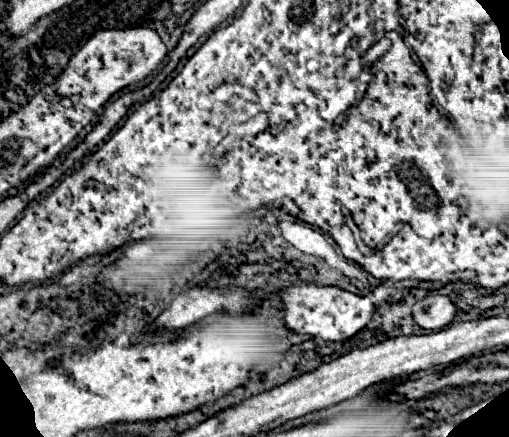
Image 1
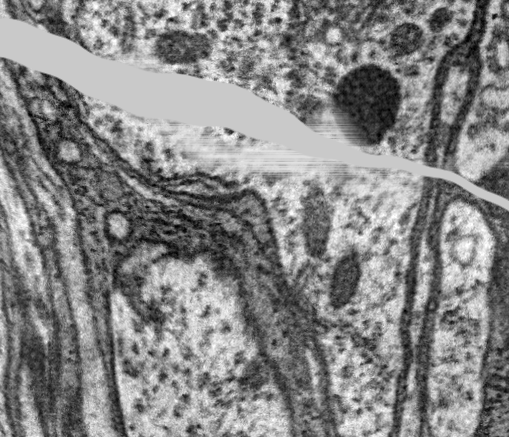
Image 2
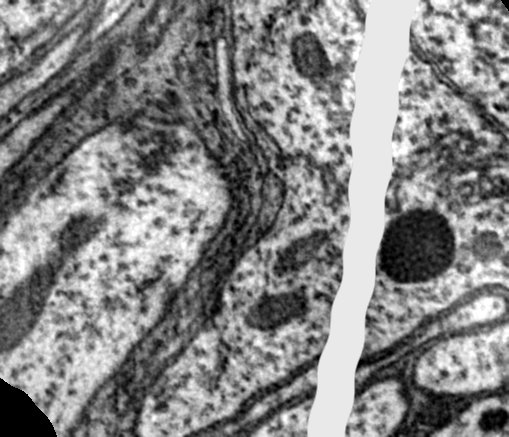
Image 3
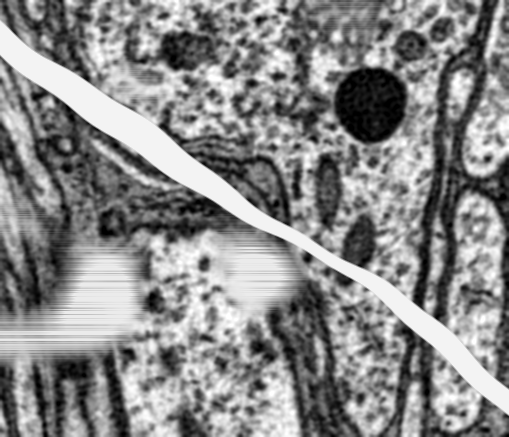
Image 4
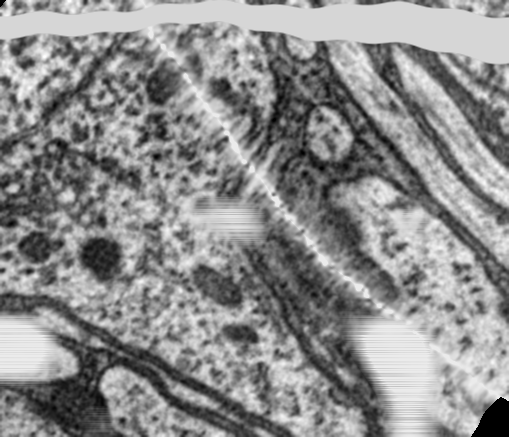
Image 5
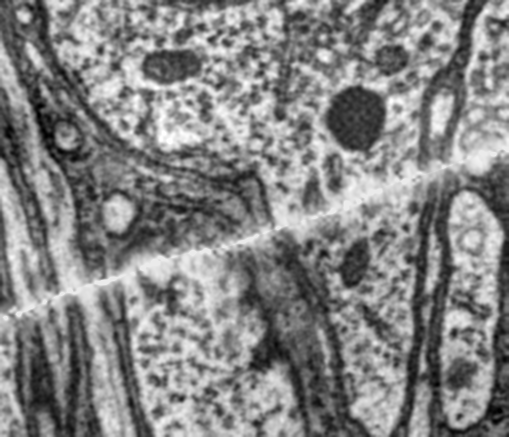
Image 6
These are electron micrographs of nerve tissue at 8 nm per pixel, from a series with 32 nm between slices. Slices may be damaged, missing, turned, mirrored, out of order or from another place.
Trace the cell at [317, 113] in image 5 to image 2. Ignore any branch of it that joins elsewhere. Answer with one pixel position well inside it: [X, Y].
[119, 225]

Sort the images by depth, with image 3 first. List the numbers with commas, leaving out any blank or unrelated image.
3, 4, 2, 6, 5, 1

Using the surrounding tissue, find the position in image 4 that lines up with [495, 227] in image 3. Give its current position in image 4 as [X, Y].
[402, 28]

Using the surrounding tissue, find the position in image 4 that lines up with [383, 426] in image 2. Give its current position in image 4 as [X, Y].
[386, 411]

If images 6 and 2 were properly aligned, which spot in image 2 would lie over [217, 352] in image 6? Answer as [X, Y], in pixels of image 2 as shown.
[201, 384]

